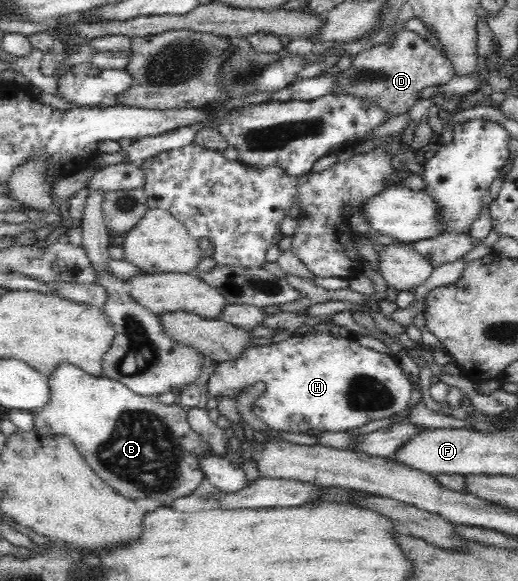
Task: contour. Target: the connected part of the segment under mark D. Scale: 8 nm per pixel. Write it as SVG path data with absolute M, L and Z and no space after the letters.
M402 28L389 34L384 42L374 44L351 56L350 64L333 78L331 85L334 88L331 94L349 94L350 97L374 101L384 111L390 113L389 118L396 118L396 116L404 116L415 104L418 104L428 88L445 86L446 82L450 82L454 76L453 65L438 47L420 34Z

